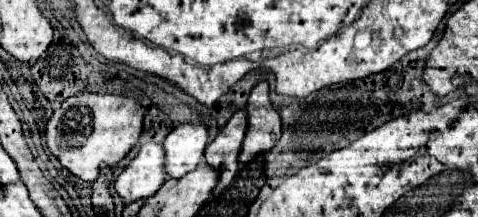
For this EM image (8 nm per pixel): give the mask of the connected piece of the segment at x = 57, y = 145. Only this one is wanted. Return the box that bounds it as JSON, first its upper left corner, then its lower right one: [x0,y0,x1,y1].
[45,93,145,183]

